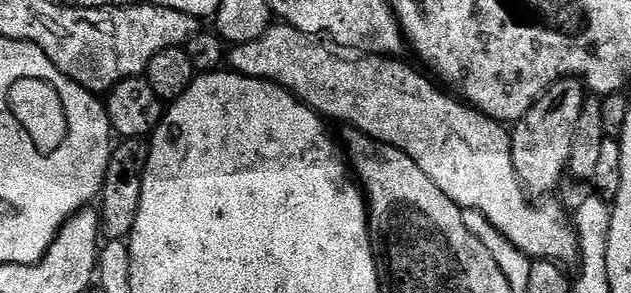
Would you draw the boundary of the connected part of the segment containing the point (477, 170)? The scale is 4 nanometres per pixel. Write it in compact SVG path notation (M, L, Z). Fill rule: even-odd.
M277 22L267 29L264 36L255 38L246 44L236 45L236 47L228 53L227 64L232 71L239 72L242 76L250 76L256 80L267 80L270 84L278 84L280 88L286 88L287 91L293 93L298 100L303 101L306 106L313 109L313 111L322 118L334 116L335 119L342 120L342 125L360 128L362 132L368 133L369 136L374 136L374 138L383 141L385 144L397 145L397 147L403 149L406 154L419 165L423 172L427 174L449 198L454 200L462 210L481 211L482 214L490 220L491 225L497 227L502 235L506 236L510 243L517 247L525 256L536 258L537 260L556 260L558 262L570 262L569 260L576 261L578 259L579 245L577 242L577 230L570 213L568 216L557 204L541 204L545 202L533 202L537 204L531 204L527 200L529 198L523 189L523 185L513 171L513 141L511 139L510 129L506 127L506 125L502 124L499 120L493 120L491 117L483 115L483 113L478 112L476 108L462 102L460 99L454 98L448 91L445 91L446 93L440 92L427 77L420 76L411 65L400 64L400 59L369 54L364 58L348 60L345 56L348 55L342 54L340 51L334 50L332 47L326 46L316 39L303 35L299 30L295 30L287 23Z

